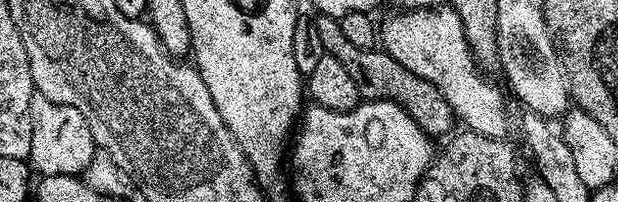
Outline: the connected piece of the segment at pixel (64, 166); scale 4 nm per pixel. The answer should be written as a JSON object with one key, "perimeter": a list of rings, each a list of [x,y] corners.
{"perimeter":[[[35,94],[32,101],[32,149],[28,160],[39,176],[81,176],[96,153],[94,134],[80,109],[72,105],[60,105],[43,95]]]}

